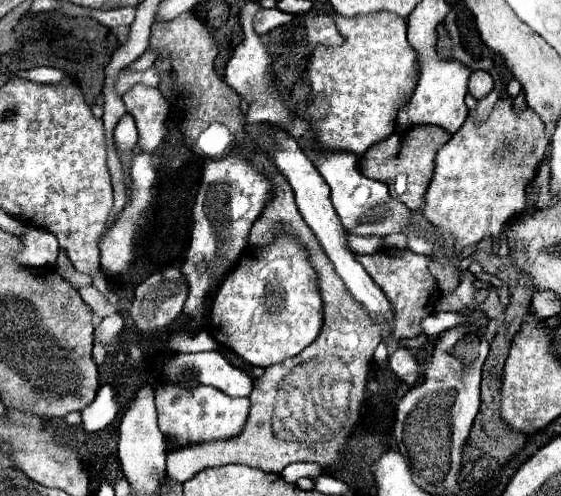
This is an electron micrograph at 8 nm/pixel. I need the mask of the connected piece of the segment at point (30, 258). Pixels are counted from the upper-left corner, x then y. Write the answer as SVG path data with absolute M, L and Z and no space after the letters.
M29 227L29 234L25 239L25 249L17 255L17 261L27 267L43 267L43 265L55 265L55 259L59 255L59 243L53 233Z

